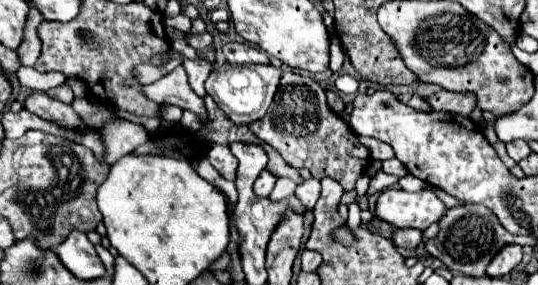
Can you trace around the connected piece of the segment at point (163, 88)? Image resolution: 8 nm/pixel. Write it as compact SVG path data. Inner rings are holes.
M177 66L173 72L163 76L161 80L145 86L145 96L153 98L155 102L165 102L165 104L179 106L183 110L191 110L193 114L199 116L199 120L205 128L211 122L209 114L205 110L205 102L203 102L203 98L199 98L191 90L189 80L187 80L187 72L183 66Z

